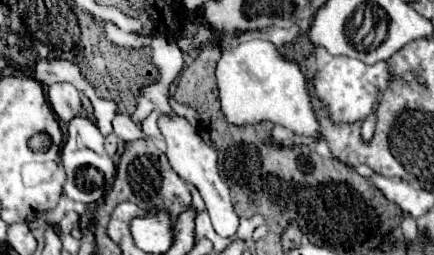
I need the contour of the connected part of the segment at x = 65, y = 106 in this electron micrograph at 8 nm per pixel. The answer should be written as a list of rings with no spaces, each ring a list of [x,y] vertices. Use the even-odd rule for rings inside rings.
[[[66,82],[48,86],[48,102],[56,116],[64,122],[72,120],[80,112],[80,94],[72,84]]]

